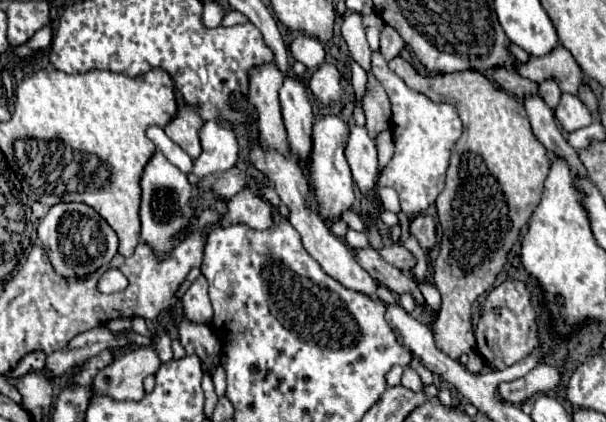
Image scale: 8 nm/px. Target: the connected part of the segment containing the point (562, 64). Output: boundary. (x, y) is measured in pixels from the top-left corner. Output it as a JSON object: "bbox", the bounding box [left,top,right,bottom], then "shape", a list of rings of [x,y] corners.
{"bbox":[516,43,584,93],"shape":[[[560,43],[542,57],[530,57],[526,63],[518,63],[516,73],[534,81],[542,83],[544,79],[554,79],[562,93],[578,93],[578,87],[584,83],[582,69],[574,61],[572,53],[564,49]]]}

